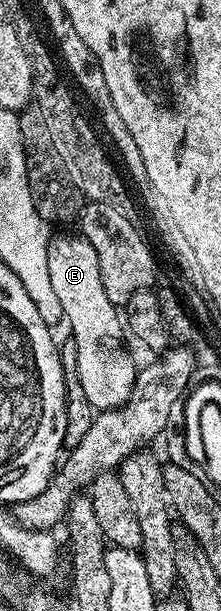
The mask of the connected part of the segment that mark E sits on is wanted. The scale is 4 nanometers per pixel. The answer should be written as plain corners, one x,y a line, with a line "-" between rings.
81,233
52,234
47,240
46,256
53,293
57,301
61,301
64,320
71,329
78,379
86,399
97,411
122,407
132,392
139,367
127,349
127,335
120,310
106,296
93,245

